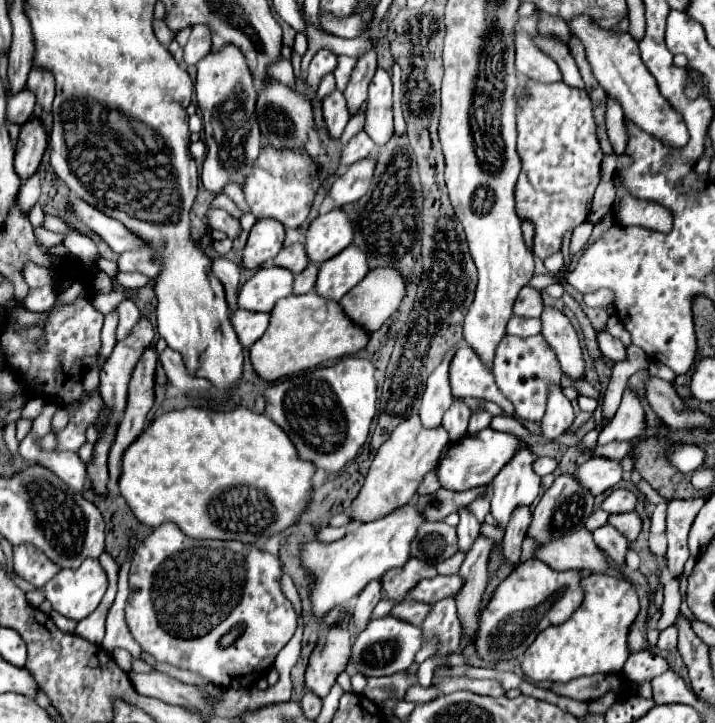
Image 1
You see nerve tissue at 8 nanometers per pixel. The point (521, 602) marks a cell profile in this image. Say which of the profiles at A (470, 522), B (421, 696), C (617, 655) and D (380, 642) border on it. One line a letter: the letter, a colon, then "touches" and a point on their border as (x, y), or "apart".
A: apart
B: apart
C: touches (558, 623)
D: apart

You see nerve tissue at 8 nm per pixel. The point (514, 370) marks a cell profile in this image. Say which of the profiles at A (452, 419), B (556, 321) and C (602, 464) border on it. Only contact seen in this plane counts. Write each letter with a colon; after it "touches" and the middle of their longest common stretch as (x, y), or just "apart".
A: apart
B: touches (552, 350)
C: apart

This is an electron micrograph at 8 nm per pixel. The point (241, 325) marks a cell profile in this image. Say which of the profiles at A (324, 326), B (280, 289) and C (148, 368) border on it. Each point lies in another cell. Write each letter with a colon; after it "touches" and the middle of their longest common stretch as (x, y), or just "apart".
A: touches (263, 332)
B: touches (252, 311)
C: apart

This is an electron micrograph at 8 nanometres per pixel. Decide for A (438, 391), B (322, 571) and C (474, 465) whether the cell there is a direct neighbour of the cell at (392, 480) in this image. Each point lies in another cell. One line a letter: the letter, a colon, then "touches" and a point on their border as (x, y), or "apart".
A: touches (425, 424)
B: touches (385, 514)
C: touches (441, 456)

